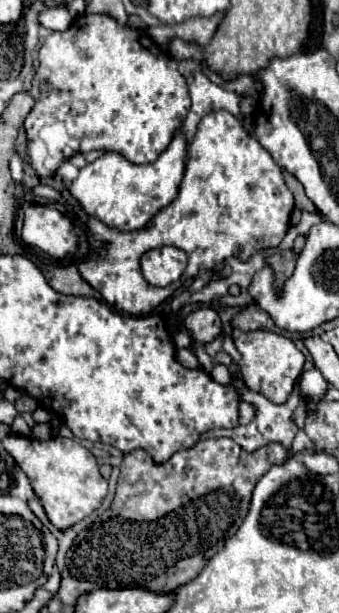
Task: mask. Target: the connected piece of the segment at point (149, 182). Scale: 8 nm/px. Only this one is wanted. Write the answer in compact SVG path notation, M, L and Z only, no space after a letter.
M178 131L170 147L150 165L134 165L126 161L120 153L106 153L104 157L88 163L80 169L80 175L72 181L70 193L84 207L86 215L100 219L104 225L130 233L142 229L162 207L172 203L182 181L186 163L186 139Z

